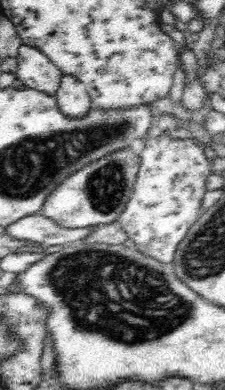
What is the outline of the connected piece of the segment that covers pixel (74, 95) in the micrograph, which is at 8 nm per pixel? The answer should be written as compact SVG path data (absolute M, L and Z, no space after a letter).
M74 74L60 75L59 85L54 95L58 99L60 109L68 115L84 114L92 106L86 85Z

